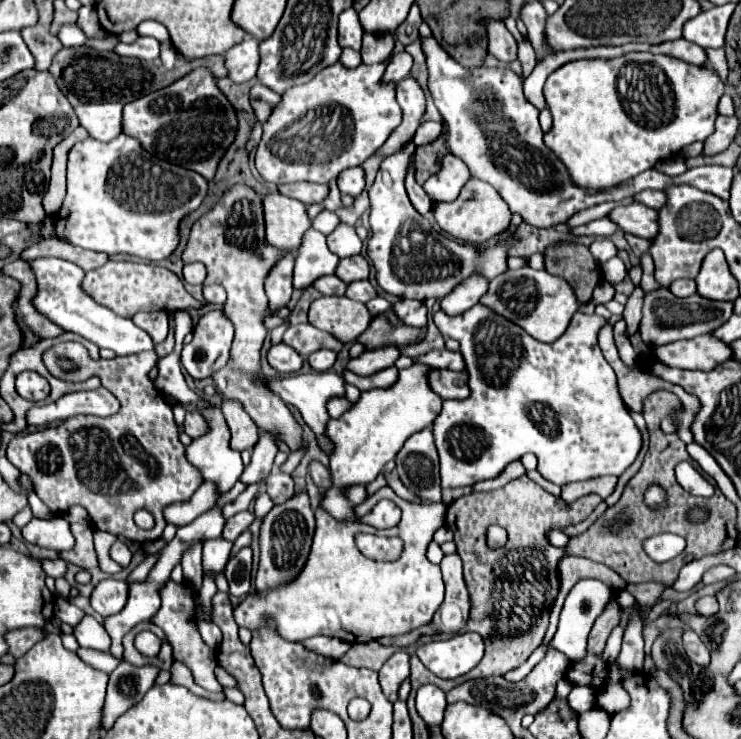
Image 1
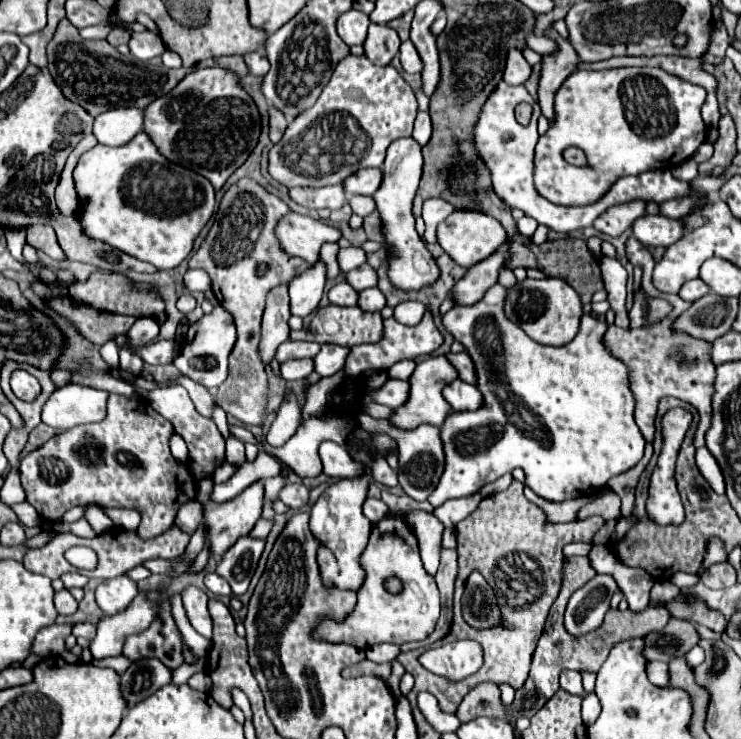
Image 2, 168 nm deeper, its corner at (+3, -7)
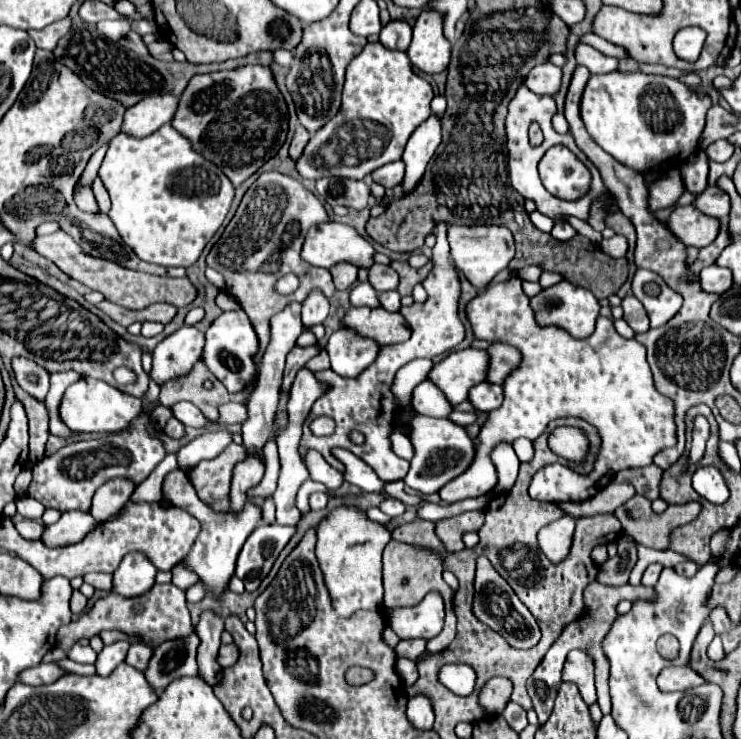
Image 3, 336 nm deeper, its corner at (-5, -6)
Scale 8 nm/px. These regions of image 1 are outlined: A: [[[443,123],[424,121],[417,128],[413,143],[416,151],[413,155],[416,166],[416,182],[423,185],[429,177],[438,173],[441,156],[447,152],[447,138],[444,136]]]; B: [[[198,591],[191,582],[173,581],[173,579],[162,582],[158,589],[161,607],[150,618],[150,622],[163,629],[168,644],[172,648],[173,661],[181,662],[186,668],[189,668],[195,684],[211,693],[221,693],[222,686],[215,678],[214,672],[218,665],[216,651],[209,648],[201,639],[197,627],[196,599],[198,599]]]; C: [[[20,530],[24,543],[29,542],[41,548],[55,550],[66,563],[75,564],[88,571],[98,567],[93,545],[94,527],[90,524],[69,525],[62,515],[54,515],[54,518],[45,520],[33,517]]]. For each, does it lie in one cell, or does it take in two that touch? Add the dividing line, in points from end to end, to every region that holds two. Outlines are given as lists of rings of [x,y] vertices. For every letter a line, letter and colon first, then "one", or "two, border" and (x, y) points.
A: two, border (443, 136), (439, 136), (430, 143), (421, 144), (416, 147)
B: one
C: two, border (70, 525), (69, 529), (73, 537), (73, 544), (60, 553)

